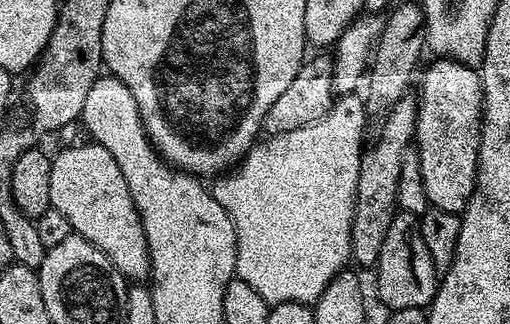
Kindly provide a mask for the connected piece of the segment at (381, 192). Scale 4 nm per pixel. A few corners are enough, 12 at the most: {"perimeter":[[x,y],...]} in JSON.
{"perimeter":[[416,98],[384,116],[362,154],[352,260],[376,264],[397,197]]}

